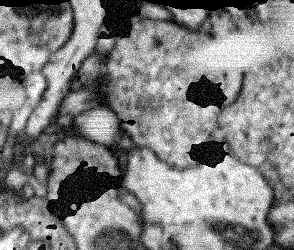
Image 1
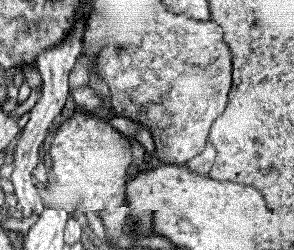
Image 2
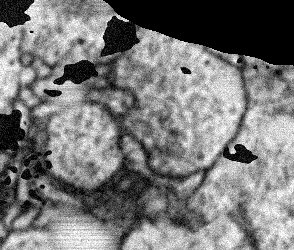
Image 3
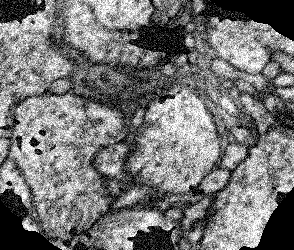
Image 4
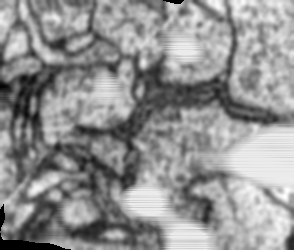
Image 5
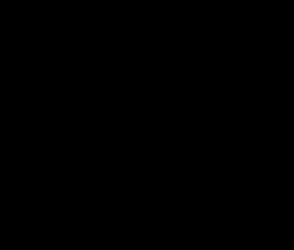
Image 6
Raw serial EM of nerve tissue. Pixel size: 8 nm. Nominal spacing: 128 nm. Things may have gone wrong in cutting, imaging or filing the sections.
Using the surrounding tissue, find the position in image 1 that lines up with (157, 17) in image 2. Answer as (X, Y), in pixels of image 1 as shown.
(160, 30)

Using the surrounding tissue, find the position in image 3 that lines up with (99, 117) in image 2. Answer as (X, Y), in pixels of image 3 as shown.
(102, 125)

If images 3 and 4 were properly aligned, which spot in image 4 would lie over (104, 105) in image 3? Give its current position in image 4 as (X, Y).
(143, 166)

